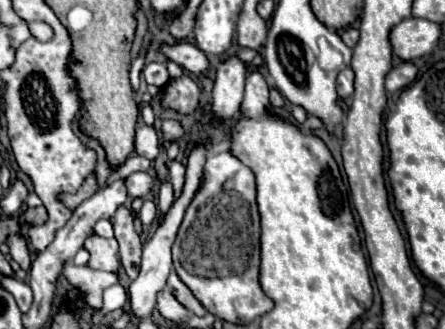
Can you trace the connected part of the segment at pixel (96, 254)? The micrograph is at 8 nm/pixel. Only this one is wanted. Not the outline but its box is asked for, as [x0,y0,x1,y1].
[85,236,119,272]

